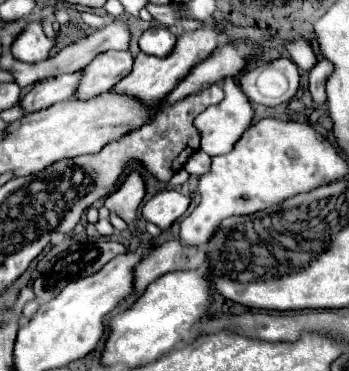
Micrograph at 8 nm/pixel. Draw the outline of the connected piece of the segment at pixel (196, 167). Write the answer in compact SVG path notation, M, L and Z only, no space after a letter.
M201 149L197 150L190 156L188 162L184 165L184 169L189 174L194 174L197 176L201 176L207 172L209 172L211 166L211 157L208 156Z

